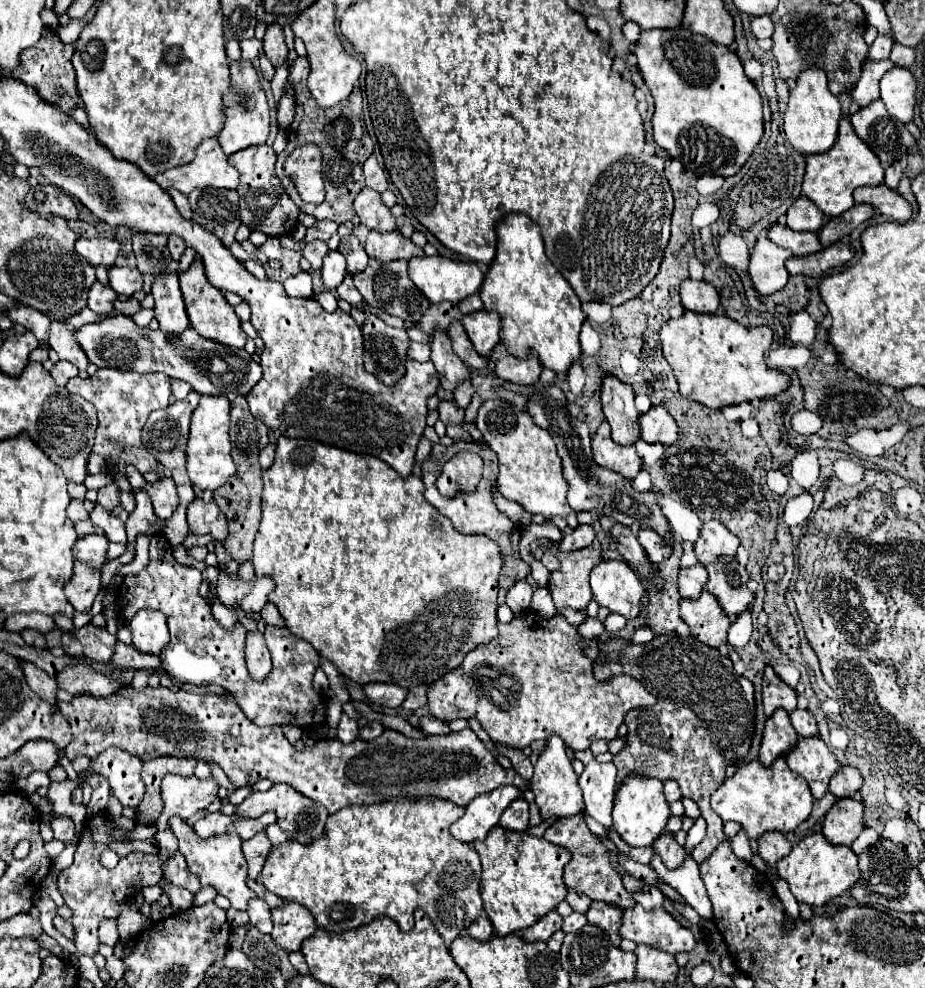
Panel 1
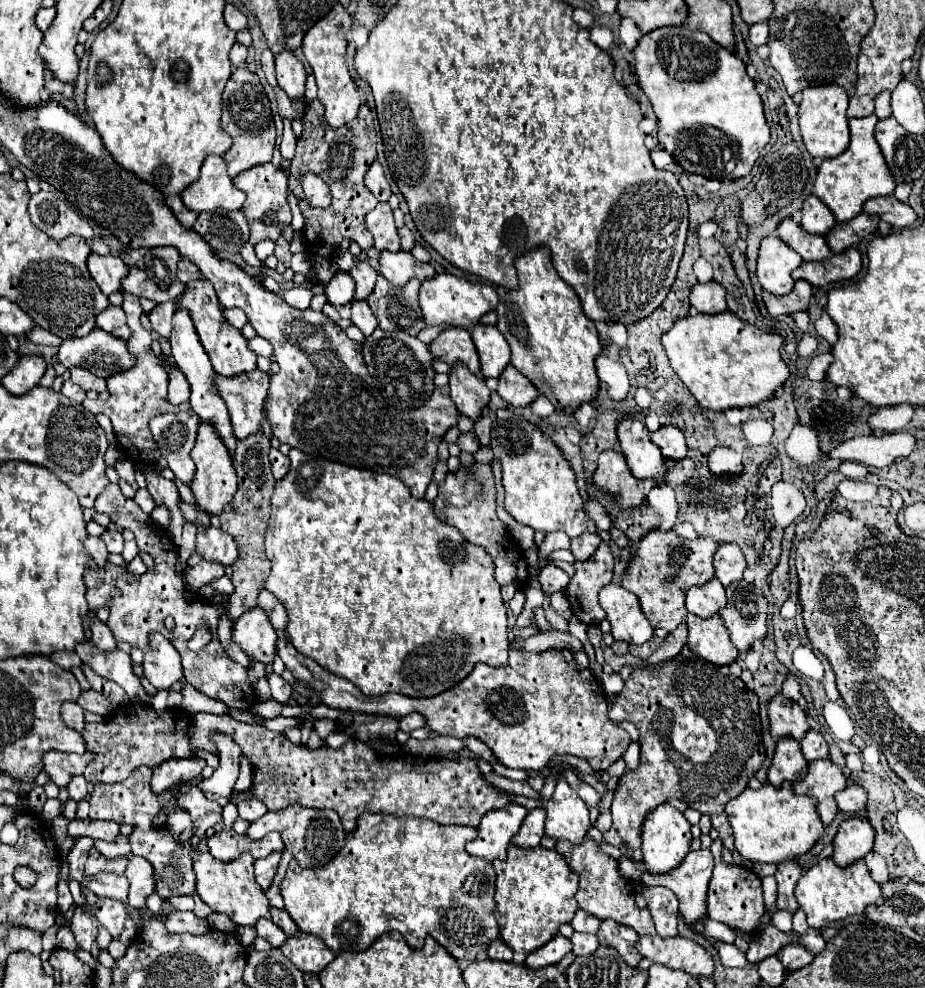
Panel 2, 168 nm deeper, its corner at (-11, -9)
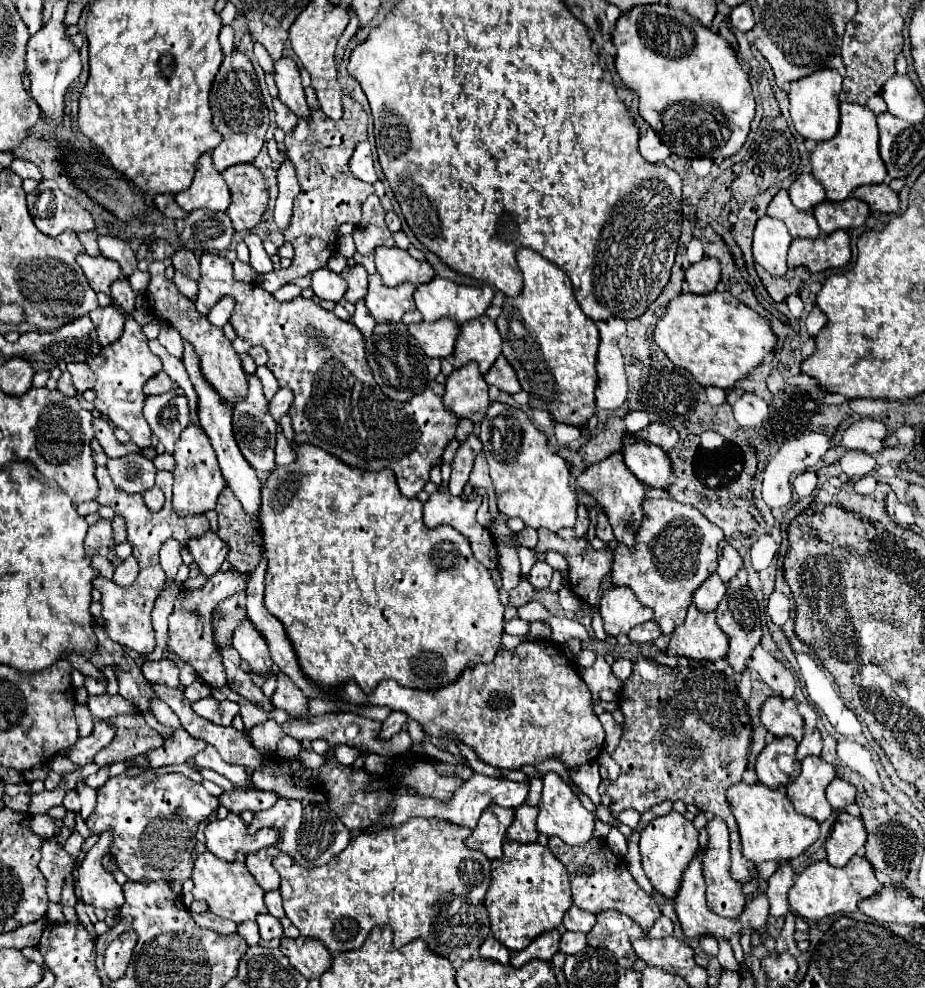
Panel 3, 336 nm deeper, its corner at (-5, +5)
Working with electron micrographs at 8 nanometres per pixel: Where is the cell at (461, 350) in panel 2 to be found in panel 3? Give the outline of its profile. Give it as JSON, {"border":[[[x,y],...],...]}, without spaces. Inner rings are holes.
{"border":[[[440,318],[436,322],[410,324],[408,332],[430,358],[450,358],[460,328],[454,322],[448,322],[448,318]]]}

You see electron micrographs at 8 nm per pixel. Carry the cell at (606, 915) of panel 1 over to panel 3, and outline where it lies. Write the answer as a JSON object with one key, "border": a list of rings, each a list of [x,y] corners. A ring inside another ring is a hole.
{"border":[[[616,910],[600,912],[596,918],[598,918],[596,926],[588,932],[588,938],[586,938],[588,946],[606,948],[616,956],[622,968],[632,968],[632,964],[636,962],[636,954],[632,950],[630,940],[644,938],[644,932],[640,930],[640,926],[636,926],[632,918]]]}

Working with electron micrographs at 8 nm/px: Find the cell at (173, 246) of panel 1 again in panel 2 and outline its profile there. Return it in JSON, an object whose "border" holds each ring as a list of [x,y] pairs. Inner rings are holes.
{"border":[[[182,256],[180,262],[178,262],[178,280],[186,284],[186,282],[198,280],[198,278],[200,278],[200,270],[196,268],[196,264],[190,262],[190,260],[186,260],[186,258]]]}

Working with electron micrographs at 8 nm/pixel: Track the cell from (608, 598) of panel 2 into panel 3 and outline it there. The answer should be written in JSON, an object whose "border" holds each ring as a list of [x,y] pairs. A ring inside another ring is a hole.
{"border":[[[610,586],[600,600],[600,616],[606,634],[620,636],[628,634],[634,626],[648,622],[652,618],[652,610],[648,610],[632,590]]]}

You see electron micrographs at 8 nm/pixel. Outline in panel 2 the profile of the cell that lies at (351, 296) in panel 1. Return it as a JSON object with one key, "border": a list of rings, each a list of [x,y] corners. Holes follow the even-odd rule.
{"border":[[[352,300],[352,322],[364,332],[364,336],[370,336],[374,332],[376,324],[376,316],[370,312],[370,306],[366,300]]]}

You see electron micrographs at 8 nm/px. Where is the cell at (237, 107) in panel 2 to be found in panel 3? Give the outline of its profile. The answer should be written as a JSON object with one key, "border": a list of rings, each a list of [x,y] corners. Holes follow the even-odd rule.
{"border":[[[232,52],[224,56],[224,62],[212,82],[210,90],[210,108],[214,116],[214,128],[222,134],[222,142],[212,152],[212,162],[218,172],[234,164],[254,162],[258,152],[266,142],[268,130],[268,108],[258,86],[258,78],[250,58],[242,52]]]}

